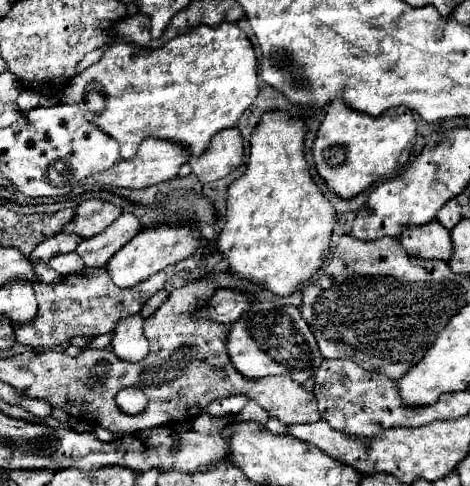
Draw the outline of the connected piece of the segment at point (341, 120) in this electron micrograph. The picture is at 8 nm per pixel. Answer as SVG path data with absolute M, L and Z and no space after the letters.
M334 99L326 107L324 121L312 145L314 165L328 189L338 199L348 201L378 179L390 177L400 165L404 165L412 153L414 137L416 113L410 113L406 107L388 109L382 117L372 117L350 109L340 99Z

